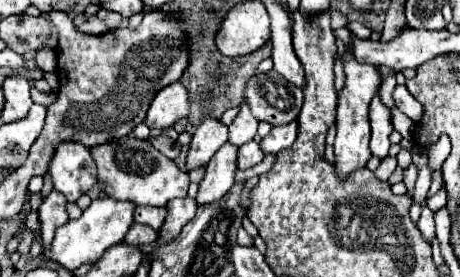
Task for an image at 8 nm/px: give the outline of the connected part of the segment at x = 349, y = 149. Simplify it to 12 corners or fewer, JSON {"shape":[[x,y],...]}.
{"shape":[[341,54],[335,168],[343,176],[371,158],[369,104],[379,68]]}

